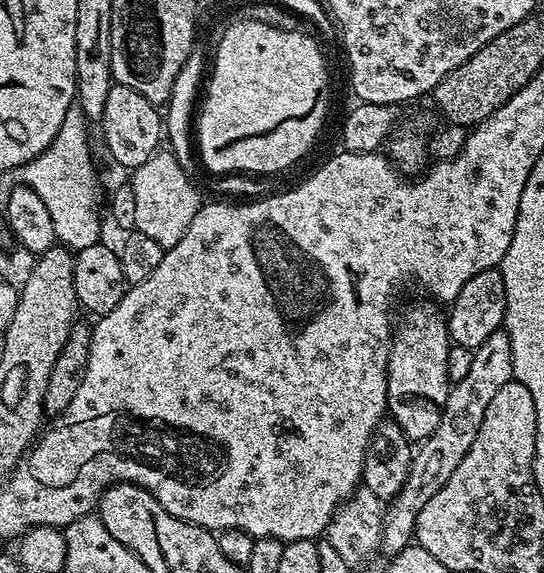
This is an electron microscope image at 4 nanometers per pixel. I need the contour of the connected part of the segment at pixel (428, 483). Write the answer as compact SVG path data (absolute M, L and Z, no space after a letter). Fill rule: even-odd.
M504 329L496 330L473 351L471 372L467 372L463 380L450 385L447 404L439 420L439 428L435 428L433 435L416 447L413 463L403 488L396 496L388 499L382 516L379 549L382 555L398 554L404 546L414 541L417 517L423 504L427 504L427 500L431 500L431 496L435 496L435 492L439 492L439 488L443 488L443 484L451 480L451 472L455 472L455 468L459 468L459 463L463 461L463 456L471 452L471 444L475 444L475 436L479 436L479 424L483 424L483 416L487 416L487 407L495 397L495 392L499 392L503 384L512 381L514 377L511 340Z

